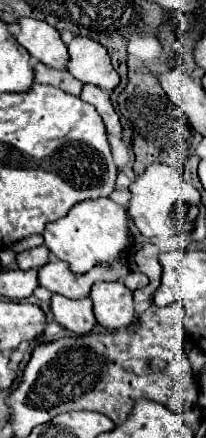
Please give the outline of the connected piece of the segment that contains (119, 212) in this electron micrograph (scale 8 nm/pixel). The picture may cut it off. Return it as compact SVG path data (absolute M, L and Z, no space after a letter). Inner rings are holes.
M104 197L104 199L86 199L84 203L76 203L76 207L72 207L72 211L68 211L68 215L48 223L48 227L44 229L44 245L58 257L70 263L70 269L74 273L86 273L90 271L94 265L98 263L116 263L120 257L120 251L128 249L128 215L126 209L118 203L114 203L112 199Z

